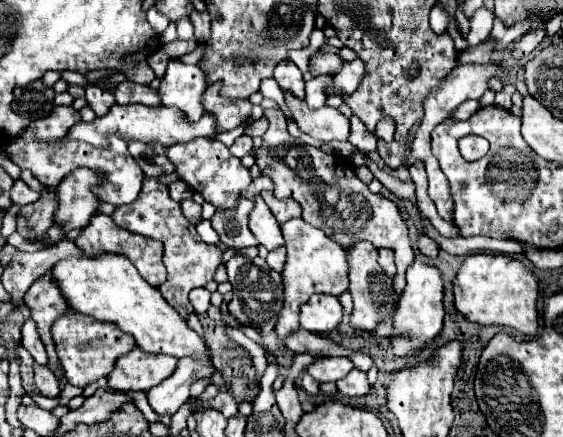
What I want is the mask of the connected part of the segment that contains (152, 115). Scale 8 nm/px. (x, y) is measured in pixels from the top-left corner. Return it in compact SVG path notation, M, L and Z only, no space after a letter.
M133 104L133 106L113 106L111 112L103 118L97 118L95 122L79 122L69 130L69 136L73 140L85 140L93 146L103 146L107 148L107 134L117 134L123 140L139 140L139 142L159 142L163 146L173 146L179 142L191 142L195 138L213 138L215 136L215 118L211 114L203 114L199 122L187 122L185 116L175 110L175 108L165 108L165 106L143 106L143 104Z

